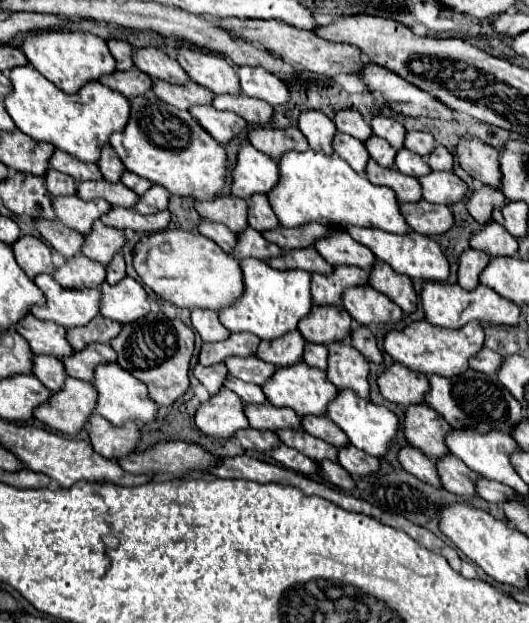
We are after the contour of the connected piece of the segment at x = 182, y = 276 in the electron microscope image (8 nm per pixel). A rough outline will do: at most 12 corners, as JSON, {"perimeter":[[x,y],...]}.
{"perimeter":[[165,229],[133,265],[161,299],[225,309],[245,291],[241,263],[201,233]]}

